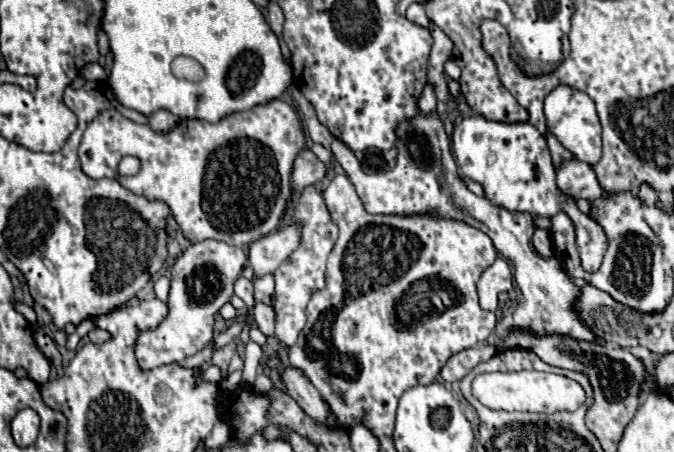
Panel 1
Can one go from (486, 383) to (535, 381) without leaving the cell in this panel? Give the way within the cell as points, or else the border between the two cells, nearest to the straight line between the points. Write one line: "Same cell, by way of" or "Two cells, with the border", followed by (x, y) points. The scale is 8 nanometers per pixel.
Same cell, by way of (510, 382)

